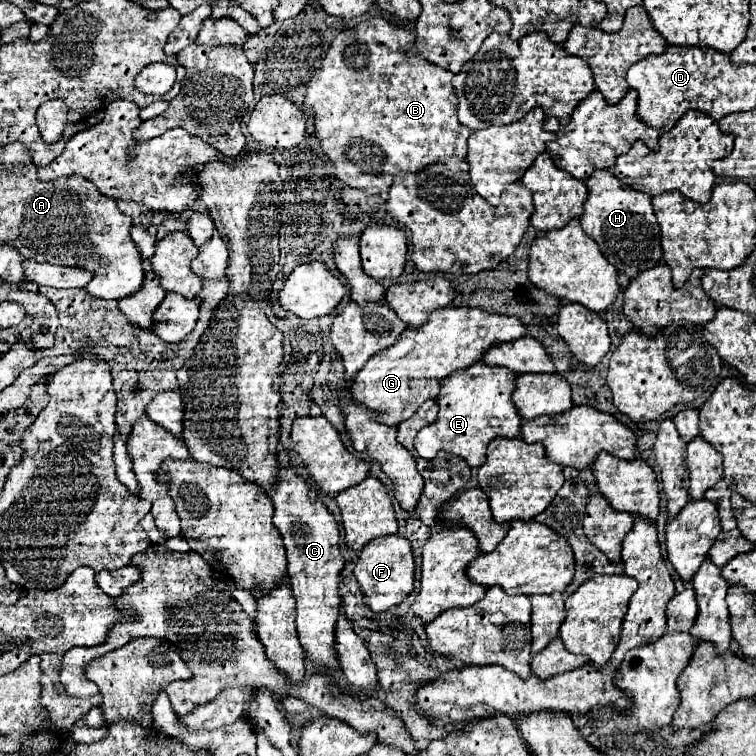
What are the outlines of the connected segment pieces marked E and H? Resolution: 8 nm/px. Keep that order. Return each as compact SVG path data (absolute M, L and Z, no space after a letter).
M475 362L465 370L447 376L437 396L439 414L435 424L423 428L415 436L415 450L421 458L433 460L439 450L463 456L471 468L485 462L487 444L495 438L517 438L521 432L521 416L511 400L515 390L515 374L507 368Z
M609 170L595 172L595 176L587 178L585 184L589 188L589 196L583 208L581 226L585 234L597 242L601 254L617 268L619 274L625 274L627 278L635 278L637 274L657 266L663 260L663 252L651 196L627 190Z

